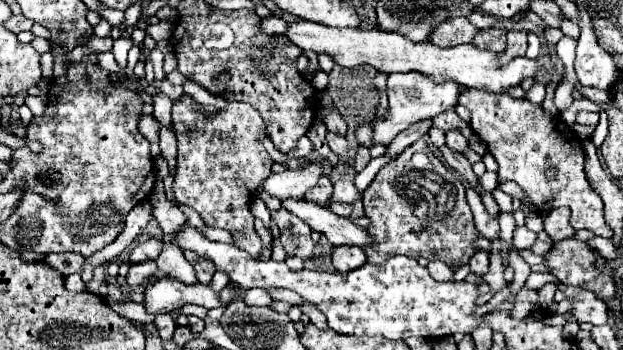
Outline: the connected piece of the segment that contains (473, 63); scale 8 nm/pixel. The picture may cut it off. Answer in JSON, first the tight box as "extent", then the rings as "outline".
{"extent":[285,21,539,93],"outline":[[[293,21],[289,23],[285,37],[301,47],[303,51],[315,51],[329,55],[337,65],[341,67],[359,67],[359,65],[371,65],[381,73],[409,73],[417,71],[425,77],[431,77],[435,83],[455,81],[465,87],[503,93],[509,87],[515,87],[521,83],[521,79],[531,77],[535,79],[539,75],[539,67],[535,59],[517,57],[505,67],[497,67],[497,53],[481,51],[473,45],[457,45],[457,47],[437,47],[431,43],[413,43],[405,39],[399,33],[389,33],[381,29],[333,29],[325,25],[317,25],[311,21]]]}

